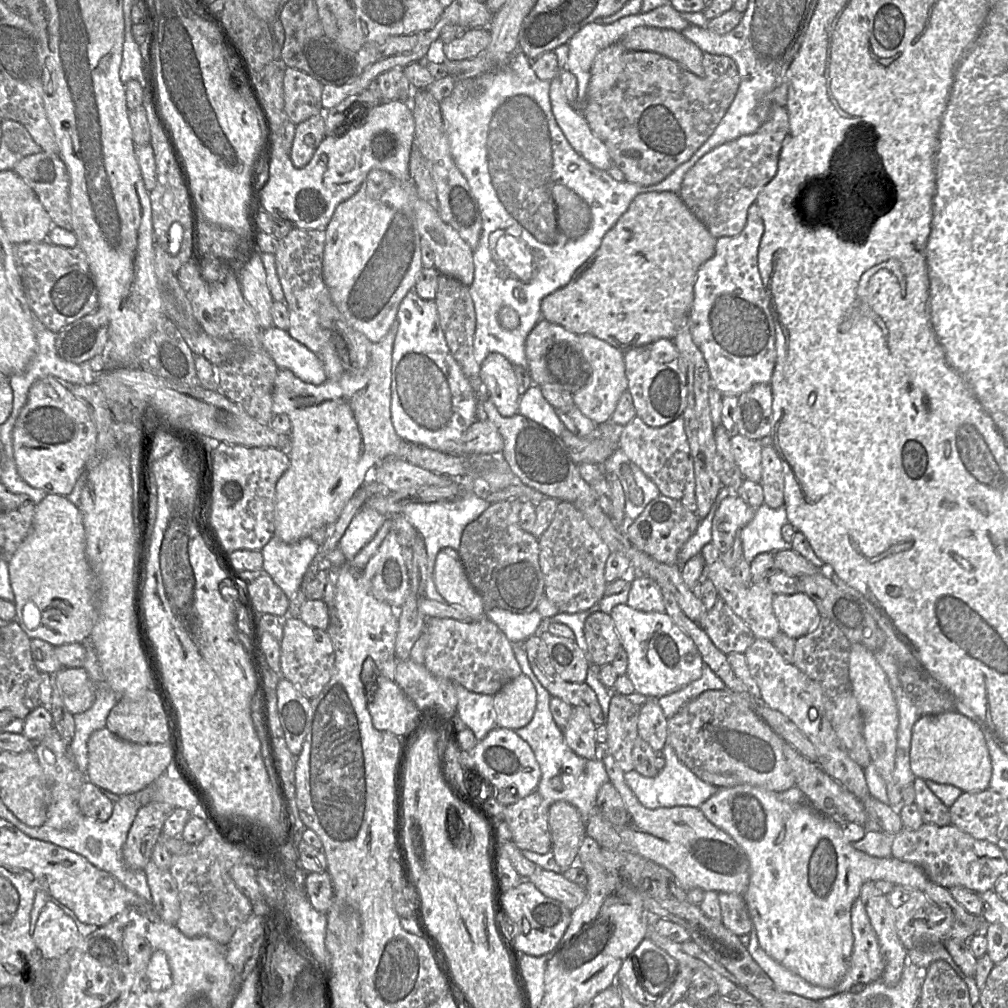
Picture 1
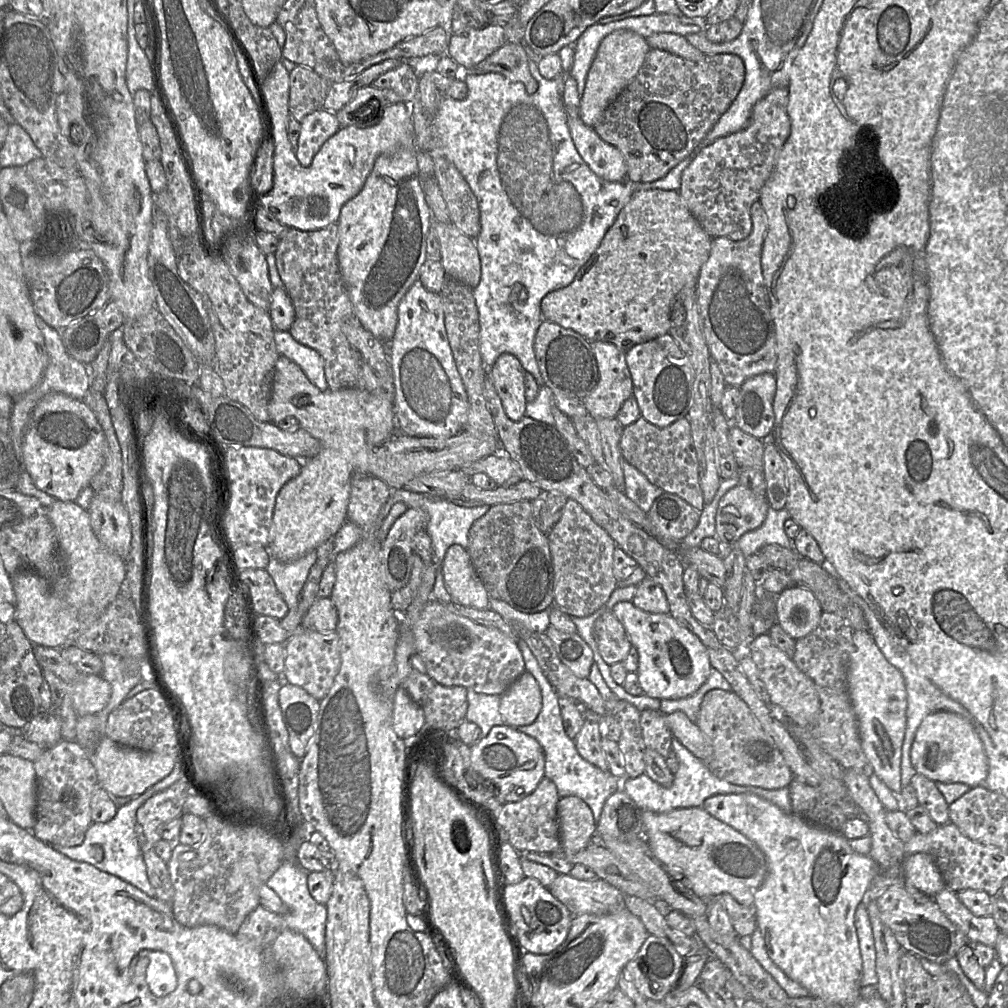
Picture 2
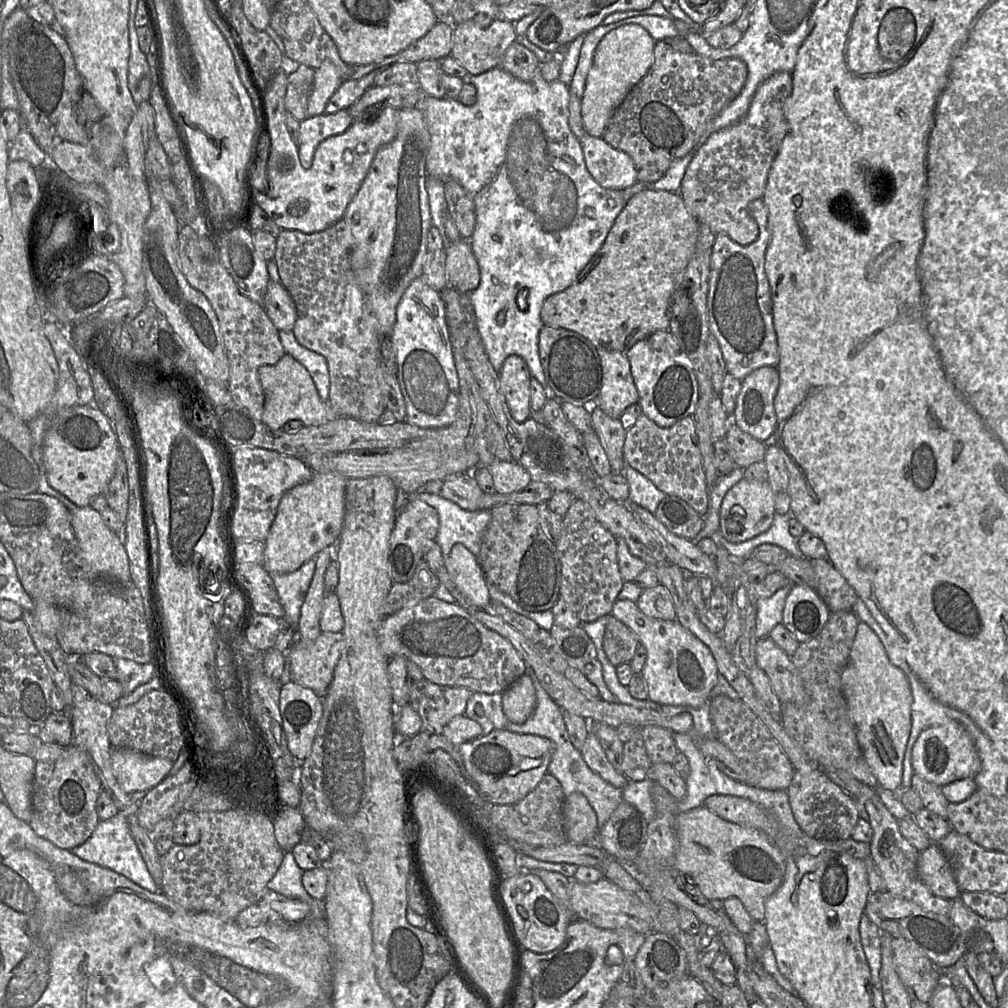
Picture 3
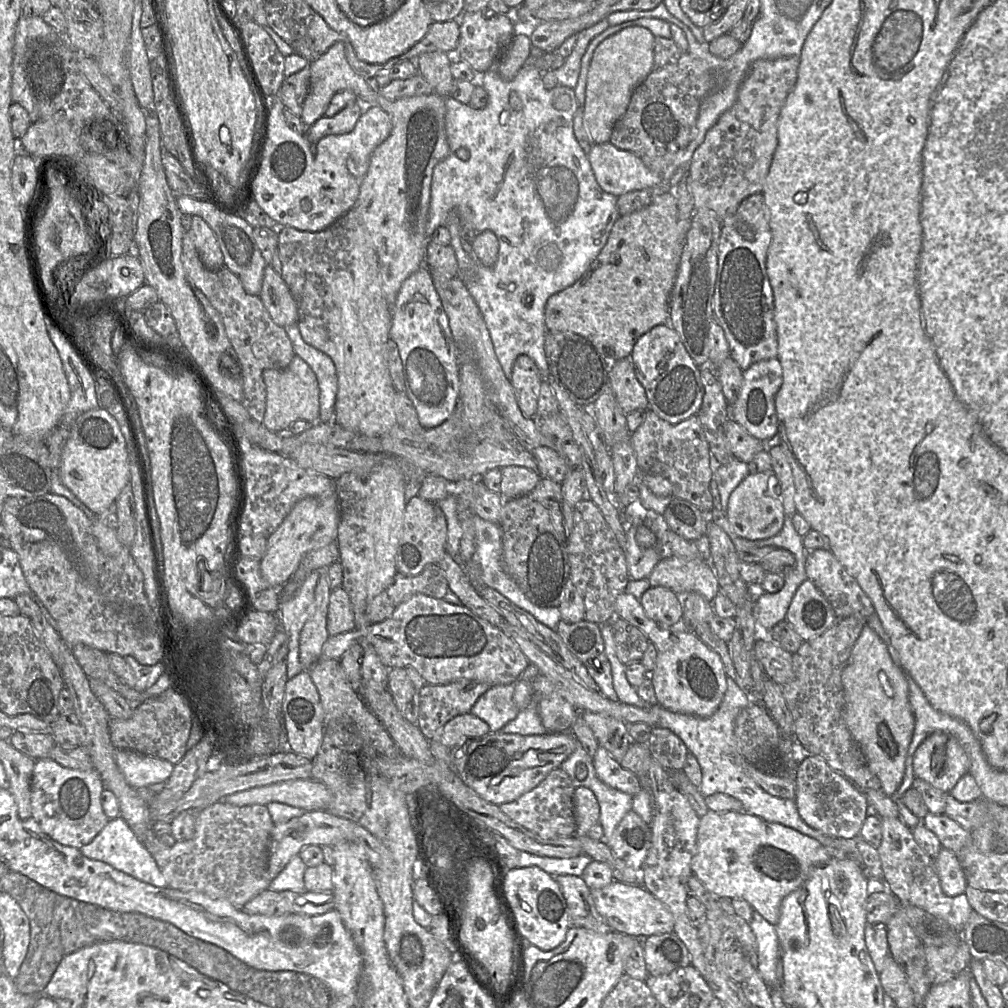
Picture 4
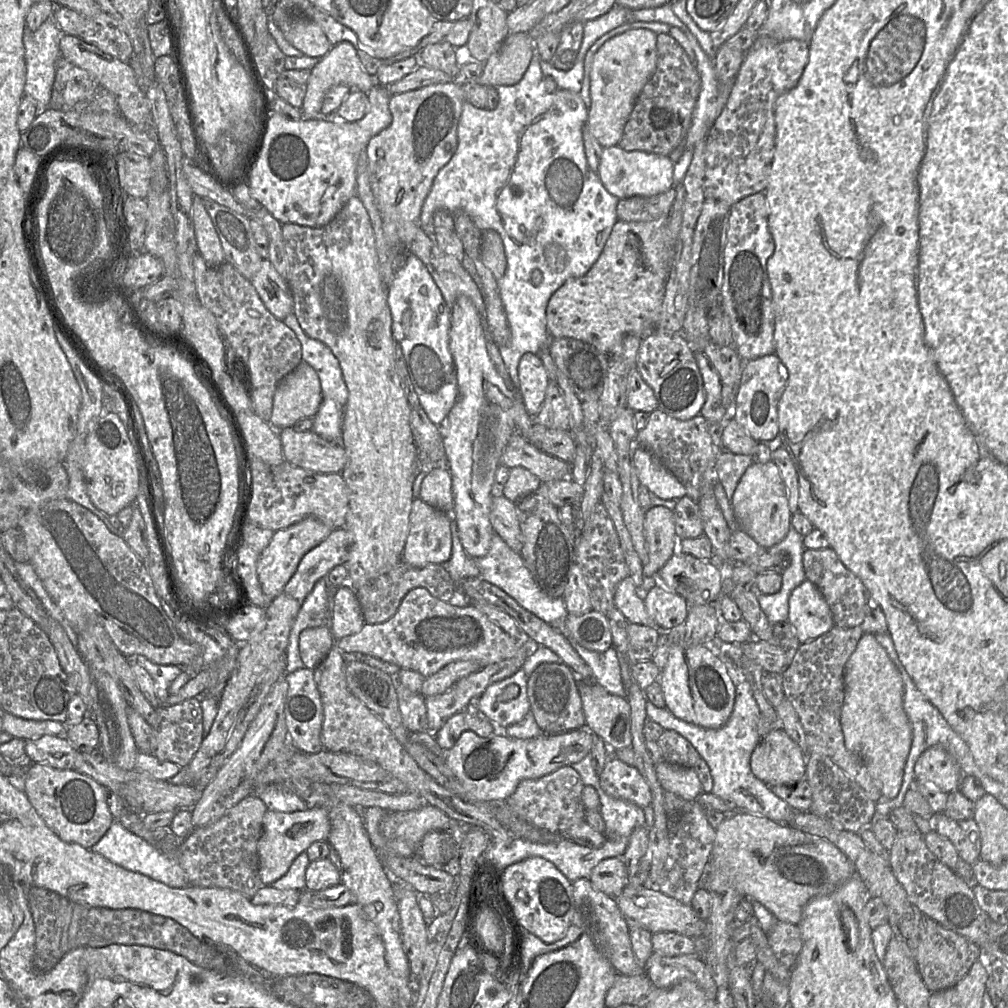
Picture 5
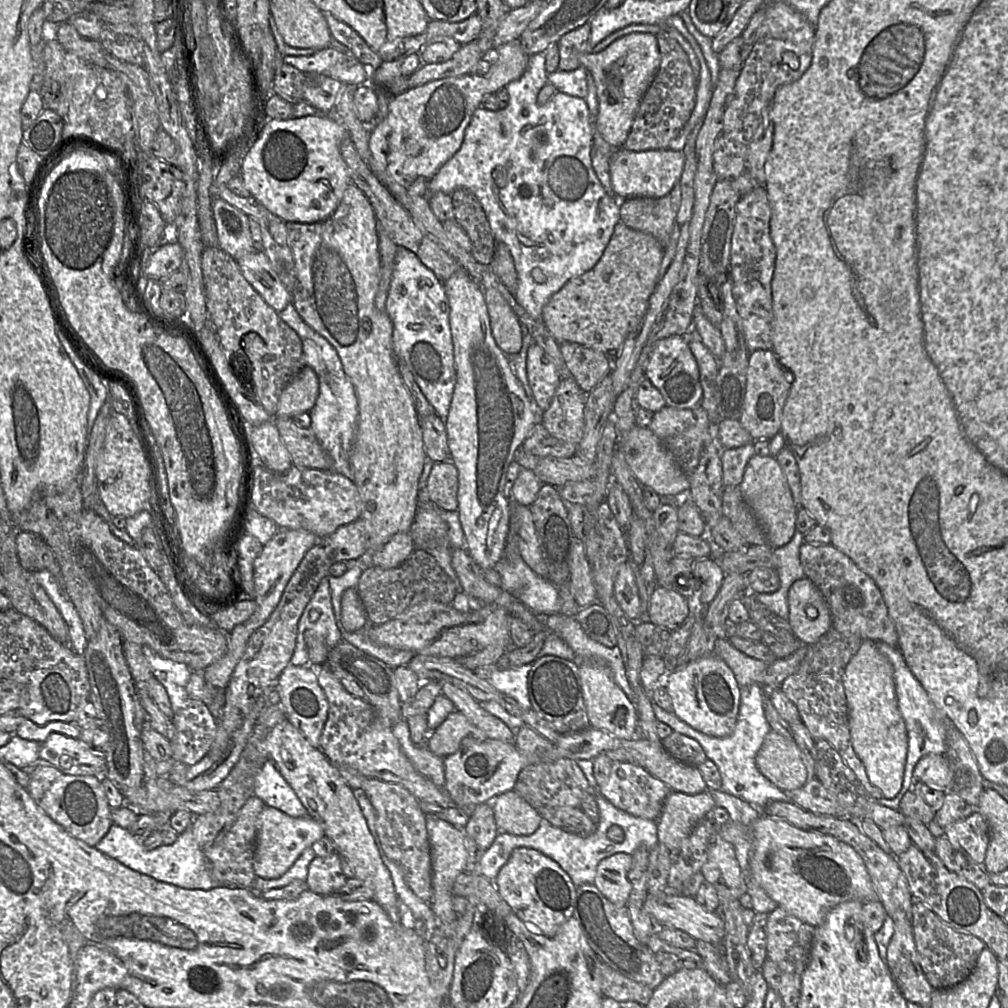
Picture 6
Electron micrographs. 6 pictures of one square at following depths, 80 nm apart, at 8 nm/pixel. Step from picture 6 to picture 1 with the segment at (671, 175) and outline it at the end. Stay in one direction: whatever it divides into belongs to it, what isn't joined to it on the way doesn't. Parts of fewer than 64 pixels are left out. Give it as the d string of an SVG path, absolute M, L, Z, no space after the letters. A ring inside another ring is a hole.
M558 75L550 81L549 97L554 118L572 148L595 168L608 171L613 164L606 145L592 132L581 110L575 109L567 101Z

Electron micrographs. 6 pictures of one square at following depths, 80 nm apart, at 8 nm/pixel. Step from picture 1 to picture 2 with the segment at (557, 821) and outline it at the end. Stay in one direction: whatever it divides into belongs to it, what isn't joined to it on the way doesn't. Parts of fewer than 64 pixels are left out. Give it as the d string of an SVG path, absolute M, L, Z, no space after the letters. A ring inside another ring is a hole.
M577 796L560 798L557 803L561 849L565 853L576 853L586 847L588 840L596 833L596 823L588 805Z

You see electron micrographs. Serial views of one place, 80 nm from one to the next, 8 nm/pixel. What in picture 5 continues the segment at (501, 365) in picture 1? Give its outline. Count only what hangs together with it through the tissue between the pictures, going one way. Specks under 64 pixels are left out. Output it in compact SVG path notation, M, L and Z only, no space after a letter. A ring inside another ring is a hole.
M525 353L519 362L518 379L520 398L527 413L534 418L541 410L550 383L542 359L533 353Z

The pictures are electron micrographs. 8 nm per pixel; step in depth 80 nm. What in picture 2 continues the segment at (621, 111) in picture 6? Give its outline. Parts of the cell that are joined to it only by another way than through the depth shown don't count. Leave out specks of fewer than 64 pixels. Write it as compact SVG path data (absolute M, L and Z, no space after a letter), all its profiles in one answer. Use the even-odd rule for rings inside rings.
M629 30L614 31L601 41L580 97L579 117L585 125L593 128L607 107L637 75L650 50L643 36Z

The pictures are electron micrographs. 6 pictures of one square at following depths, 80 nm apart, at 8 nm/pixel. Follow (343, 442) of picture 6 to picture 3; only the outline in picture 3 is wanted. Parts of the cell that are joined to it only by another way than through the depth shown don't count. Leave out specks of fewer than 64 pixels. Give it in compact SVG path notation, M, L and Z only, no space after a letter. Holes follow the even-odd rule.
M292 330L279 331L279 338L285 353L291 355L308 370L321 400L329 402L330 377L326 358L302 346Z

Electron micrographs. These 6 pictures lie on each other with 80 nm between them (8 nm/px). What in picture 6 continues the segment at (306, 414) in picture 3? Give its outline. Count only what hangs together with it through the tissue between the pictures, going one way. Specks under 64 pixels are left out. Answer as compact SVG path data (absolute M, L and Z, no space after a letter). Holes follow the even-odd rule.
M310 366L301 370L287 384L280 394L275 417L290 417L310 412L319 395L319 378Z

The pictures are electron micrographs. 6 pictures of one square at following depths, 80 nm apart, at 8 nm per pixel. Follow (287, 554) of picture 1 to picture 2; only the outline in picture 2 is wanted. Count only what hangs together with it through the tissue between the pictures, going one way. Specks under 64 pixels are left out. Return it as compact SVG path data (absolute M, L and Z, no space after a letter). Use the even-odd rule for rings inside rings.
M316 550L293 562L282 562L270 554L266 571L289 609L296 607L298 597L316 560Z

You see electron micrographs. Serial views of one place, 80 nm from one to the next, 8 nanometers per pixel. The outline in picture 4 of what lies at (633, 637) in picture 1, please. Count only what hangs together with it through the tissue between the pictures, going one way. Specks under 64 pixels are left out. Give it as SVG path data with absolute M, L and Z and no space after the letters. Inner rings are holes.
M623 592L616 601L614 614L640 629L655 646L657 658L649 677L658 705L676 713L699 717L711 716L723 701L727 675L719 656L693 632L680 627L663 626L647 617L640 600Z

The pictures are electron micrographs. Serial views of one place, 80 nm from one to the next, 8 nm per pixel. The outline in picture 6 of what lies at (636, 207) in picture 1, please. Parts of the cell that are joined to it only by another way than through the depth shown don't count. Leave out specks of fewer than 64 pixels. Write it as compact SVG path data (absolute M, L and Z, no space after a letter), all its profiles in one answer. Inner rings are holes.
M618 222L598 263L586 273L567 281L543 308L542 321L547 330L558 343L580 344L601 352L613 363L622 354L628 335L638 327L646 314L663 256L664 247L654 236Z

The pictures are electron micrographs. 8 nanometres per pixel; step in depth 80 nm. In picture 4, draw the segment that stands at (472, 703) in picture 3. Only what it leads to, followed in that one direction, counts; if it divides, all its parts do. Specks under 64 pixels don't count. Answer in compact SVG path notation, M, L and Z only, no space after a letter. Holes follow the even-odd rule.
M514 683L492 686L478 698L469 713L485 721L490 733L501 731L520 712L512 700L513 688Z

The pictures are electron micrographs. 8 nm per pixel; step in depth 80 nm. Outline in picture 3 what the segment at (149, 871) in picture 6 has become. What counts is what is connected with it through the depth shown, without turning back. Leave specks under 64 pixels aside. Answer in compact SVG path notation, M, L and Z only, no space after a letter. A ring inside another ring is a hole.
M118 811L118 813L111 819L100 821L89 839L70 851L86 862L108 868L120 875L125 876L149 892L162 892L161 887L154 882L146 867L130 831L127 816L122 811Z

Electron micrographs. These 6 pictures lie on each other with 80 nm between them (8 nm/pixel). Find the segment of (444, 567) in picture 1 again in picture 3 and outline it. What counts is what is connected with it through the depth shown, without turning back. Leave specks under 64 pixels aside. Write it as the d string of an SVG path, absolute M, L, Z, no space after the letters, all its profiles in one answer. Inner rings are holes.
M455 544L445 560L448 574L472 606L485 609L490 605L489 590L483 571L464 545Z

